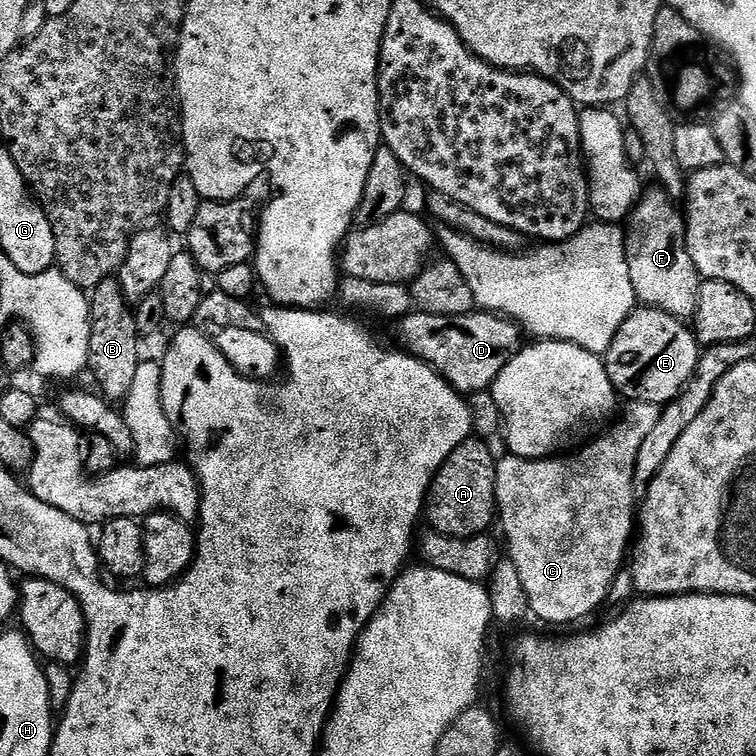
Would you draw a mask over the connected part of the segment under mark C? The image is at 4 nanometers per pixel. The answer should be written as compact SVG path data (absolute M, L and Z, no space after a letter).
M641 400L627 407L624 417L605 436L597 435L576 450L581 452L547 460L523 460L508 454L496 460L496 506L498 524L504 527L504 540L508 543L506 556L518 568L529 613L548 624L572 624L590 615L609 597L613 581L622 572L620 563L625 563L629 555L634 540L634 466L638 450L650 430L654 430L662 408Z

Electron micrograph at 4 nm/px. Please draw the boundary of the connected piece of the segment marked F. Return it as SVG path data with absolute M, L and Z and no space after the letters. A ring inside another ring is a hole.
M655 186L643 193L626 221L624 249L630 266L630 286L643 307L657 308L677 319L687 321L696 312L701 277L690 262L684 237L685 217L675 208L673 197L663 187Z

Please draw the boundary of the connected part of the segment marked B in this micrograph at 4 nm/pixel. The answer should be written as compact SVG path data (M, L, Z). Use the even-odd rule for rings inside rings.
M116 278L103 280L96 288L91 289L90 303L92 333L87 371L92 372L96 379L95 387L99 395L109 402L123 402L130 394L130 385L134 383L134 370L142 359L142 337L136 325L136 313Z

